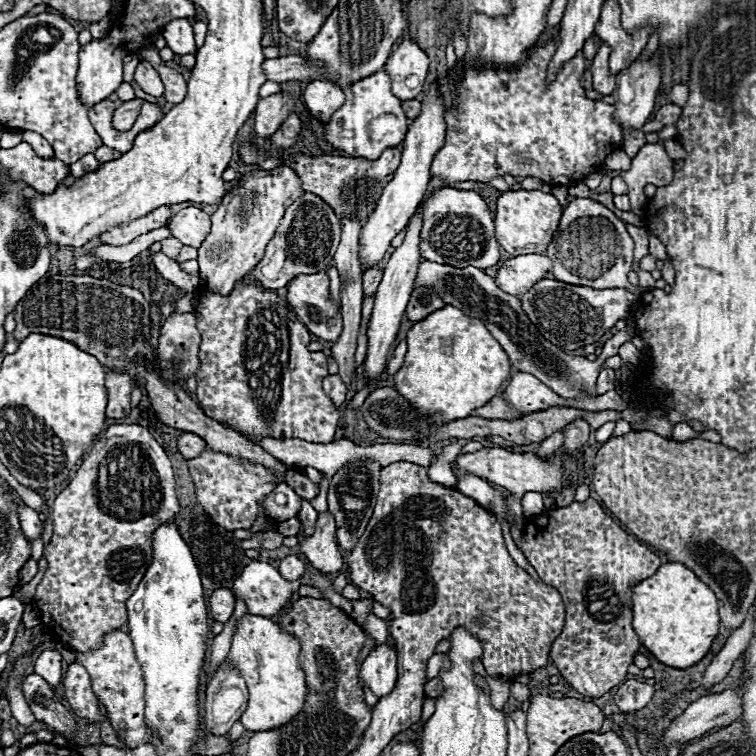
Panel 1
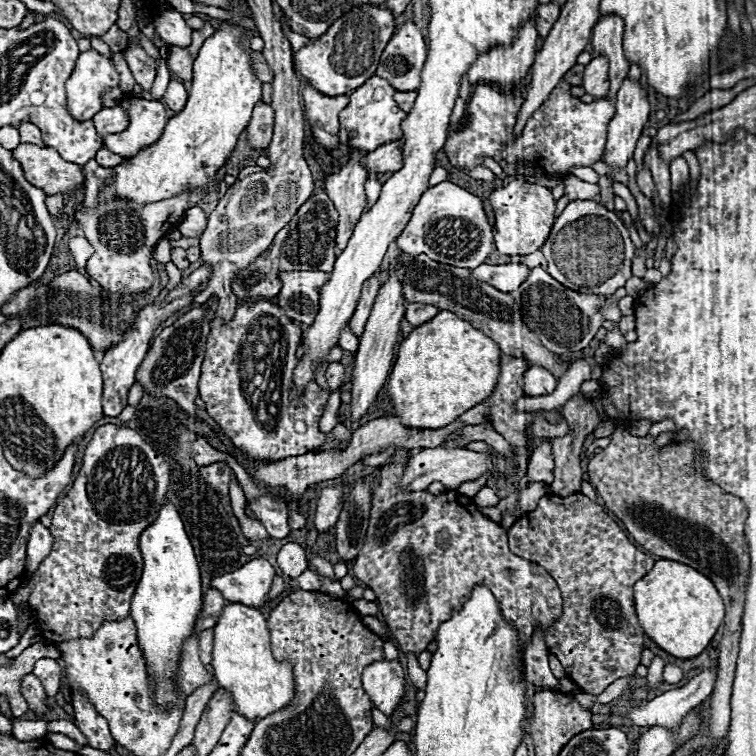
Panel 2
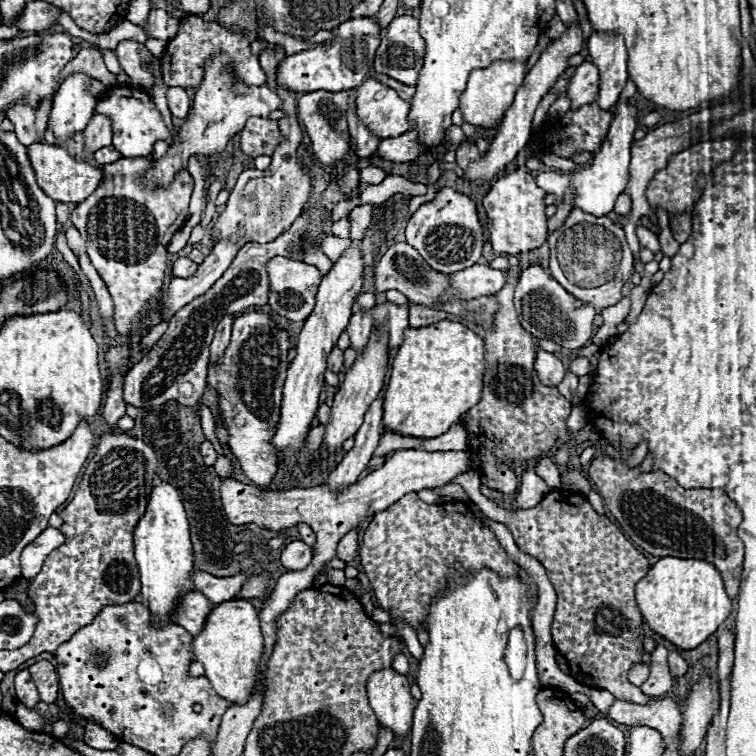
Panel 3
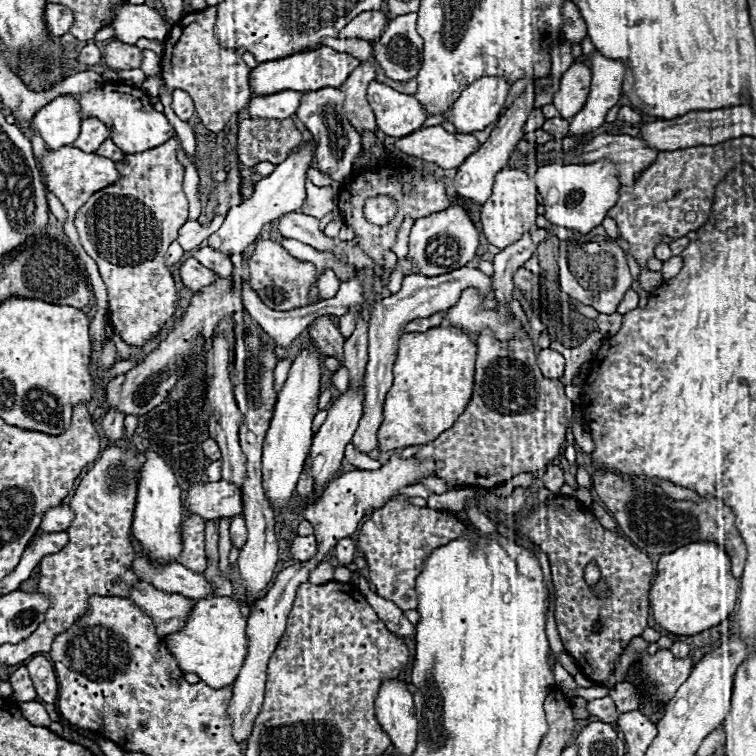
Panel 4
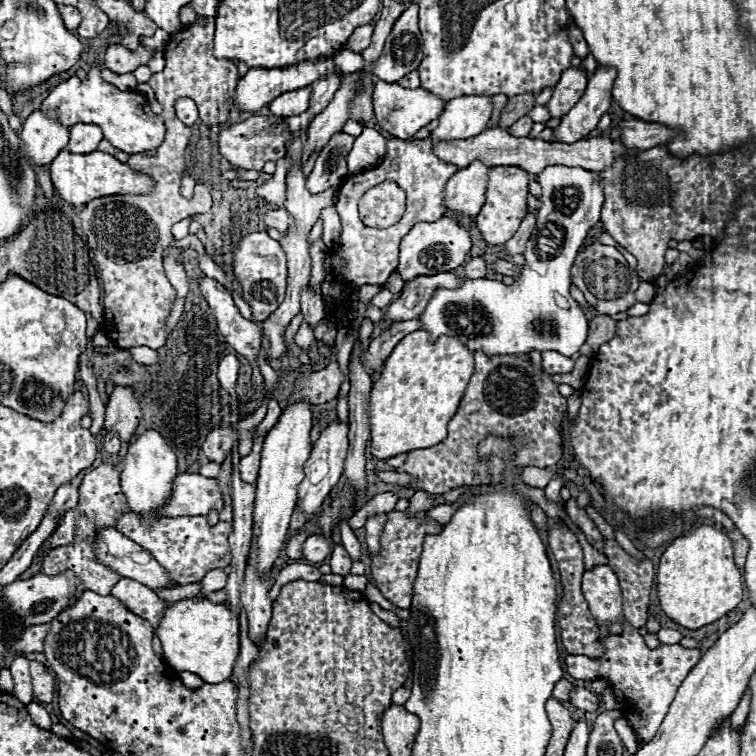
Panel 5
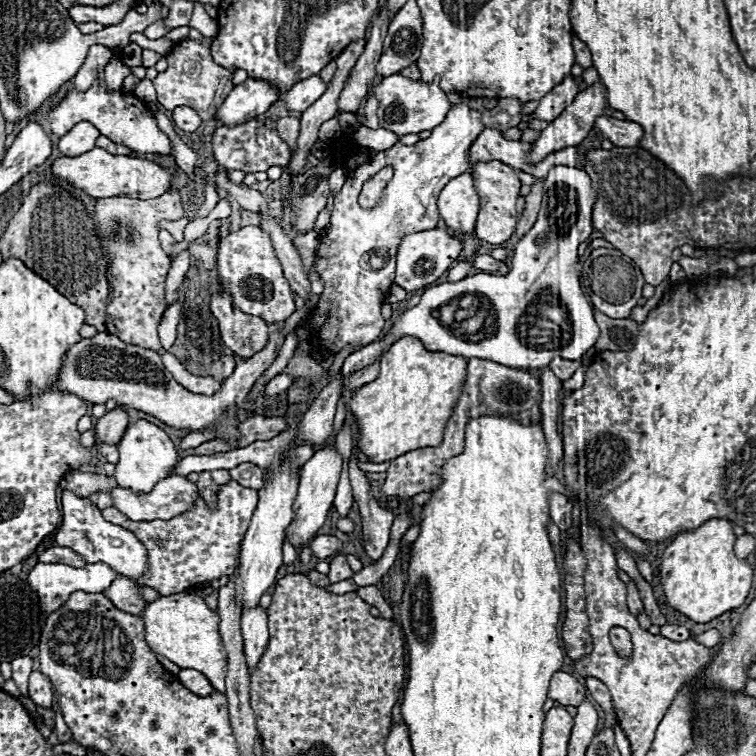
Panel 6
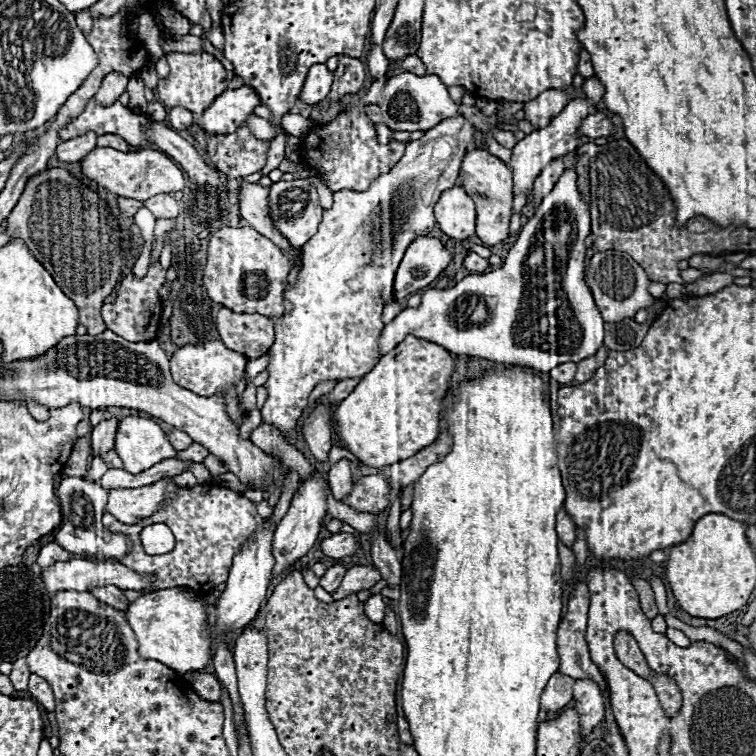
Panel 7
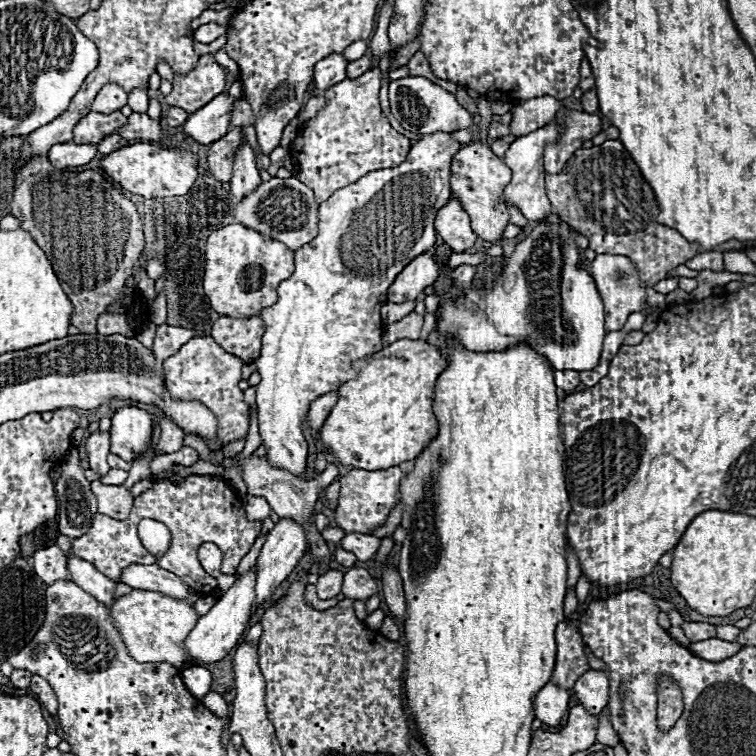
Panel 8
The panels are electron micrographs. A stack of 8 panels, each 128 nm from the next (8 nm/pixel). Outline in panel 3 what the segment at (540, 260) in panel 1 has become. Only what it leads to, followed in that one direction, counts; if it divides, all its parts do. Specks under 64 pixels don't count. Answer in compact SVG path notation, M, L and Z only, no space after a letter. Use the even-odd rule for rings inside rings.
M474 264L466 270L452 274L452 288L446 296L454 298L478 298L486 294L496 294L508 282L508 274L504 270L494 270L484 264Z

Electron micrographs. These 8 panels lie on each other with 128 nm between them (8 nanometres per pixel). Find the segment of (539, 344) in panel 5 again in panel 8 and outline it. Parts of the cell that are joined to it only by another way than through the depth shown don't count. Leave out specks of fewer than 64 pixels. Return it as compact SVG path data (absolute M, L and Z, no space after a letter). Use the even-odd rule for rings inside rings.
M542 220L522 242L516 244L514 252L506 260L504 270L490 288L472 286L462 298L440 302L436 322L438 332L446 338L456 338L466 350L472 352L502 352L516 344L526 344L544 356L554 370L592 370L600 360L600 350L606 336L604 306L592 276L580 264L582 258L574 238L576 234L578 230L564 220Z

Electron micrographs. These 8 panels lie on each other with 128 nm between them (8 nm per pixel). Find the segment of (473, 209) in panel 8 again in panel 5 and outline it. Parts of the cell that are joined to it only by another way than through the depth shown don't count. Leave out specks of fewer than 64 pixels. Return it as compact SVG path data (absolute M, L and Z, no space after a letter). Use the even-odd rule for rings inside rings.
M494 166L490 170L490 180L488 180L488 192L486 192L486 202L476 216L478 230L482 232L484 240L488 244L506 244L516 230L520 228L520 222L528 214L526 198L528 198L528 172L516 166Z

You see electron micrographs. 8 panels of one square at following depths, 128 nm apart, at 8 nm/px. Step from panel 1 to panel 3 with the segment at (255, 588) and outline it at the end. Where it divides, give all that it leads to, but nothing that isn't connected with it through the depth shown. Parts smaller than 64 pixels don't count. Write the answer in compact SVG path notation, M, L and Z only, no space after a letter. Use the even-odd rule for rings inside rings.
M244 570L240 574L228 576L228 578L218 578L208 572L194 572L194 590L204 592L214 604L222 604L226 600L234 600L238 592L242 590L242 584L250 580L256 572L254 570Z

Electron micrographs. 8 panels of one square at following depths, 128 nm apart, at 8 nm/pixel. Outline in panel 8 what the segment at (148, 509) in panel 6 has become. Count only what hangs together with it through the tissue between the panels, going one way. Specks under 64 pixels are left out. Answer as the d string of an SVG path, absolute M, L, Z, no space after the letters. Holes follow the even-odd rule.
M98 480L92 482L92 490L98 498L98 512L106 514L114 520L126 520L132 504L134 504L134 496L130 494L128 488L124 486L102 486Z

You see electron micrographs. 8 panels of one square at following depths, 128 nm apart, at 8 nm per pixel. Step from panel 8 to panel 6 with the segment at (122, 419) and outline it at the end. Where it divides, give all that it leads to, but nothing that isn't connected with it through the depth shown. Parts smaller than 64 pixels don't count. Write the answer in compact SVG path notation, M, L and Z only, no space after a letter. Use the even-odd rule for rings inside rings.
M146 420L128 426L122 442L118 442L118 450L120 450L120 460L116 464L114 478L120 488L130 488L134 494L148 494L156 486L156 482L170 476L170 472L178 462L176 446L168 438L168 434L156 424L150 424Z

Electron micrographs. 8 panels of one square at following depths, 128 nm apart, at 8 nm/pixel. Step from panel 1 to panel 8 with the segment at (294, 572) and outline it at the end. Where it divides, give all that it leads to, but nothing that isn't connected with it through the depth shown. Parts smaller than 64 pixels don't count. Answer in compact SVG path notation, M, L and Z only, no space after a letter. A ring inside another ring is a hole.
M352 532L352 534L346 534L340 540L338 546L342 550L346 550L346 552L354 552L358 560L366 562L366 560L370 560L376 554L376 550L380 546L380 538L374 538L370 534L356 534L356 532Z

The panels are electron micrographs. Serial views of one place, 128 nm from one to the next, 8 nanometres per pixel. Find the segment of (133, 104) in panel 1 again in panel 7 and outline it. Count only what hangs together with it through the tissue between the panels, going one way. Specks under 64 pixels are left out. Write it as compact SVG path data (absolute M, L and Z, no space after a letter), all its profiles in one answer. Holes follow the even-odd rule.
M86 132L82 136L62 140L56 148L56 156L62 162L78 162L78 158L82 158L82 154L88 154L90 150L94 150L94 146L96 146L96 134Z

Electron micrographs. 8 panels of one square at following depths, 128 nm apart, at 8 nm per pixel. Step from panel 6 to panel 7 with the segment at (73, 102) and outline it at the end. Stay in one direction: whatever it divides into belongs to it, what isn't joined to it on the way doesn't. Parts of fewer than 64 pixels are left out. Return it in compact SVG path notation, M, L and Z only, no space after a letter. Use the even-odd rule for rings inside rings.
M90 98L84 112L60 128L60 138L74 138L74 134L82 134L82 130L94 130L98 136L118 134L130 146L148 148L152 140L146 136L146 124L148 118L144 114L122 106L118 100L104 106L96 102L96 98Z

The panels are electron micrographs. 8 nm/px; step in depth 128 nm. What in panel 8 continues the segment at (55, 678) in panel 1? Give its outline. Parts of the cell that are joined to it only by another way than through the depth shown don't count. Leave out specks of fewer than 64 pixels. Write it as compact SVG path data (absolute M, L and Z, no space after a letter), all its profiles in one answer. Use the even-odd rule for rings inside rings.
M36 674L32 676L30 690L34 692L34 696L40 700L40 704L42 704L50 714L56 714L56 708L58 708L56 694L54 694L54 690L50 688L50 684L48 684L42 676L36 676Z

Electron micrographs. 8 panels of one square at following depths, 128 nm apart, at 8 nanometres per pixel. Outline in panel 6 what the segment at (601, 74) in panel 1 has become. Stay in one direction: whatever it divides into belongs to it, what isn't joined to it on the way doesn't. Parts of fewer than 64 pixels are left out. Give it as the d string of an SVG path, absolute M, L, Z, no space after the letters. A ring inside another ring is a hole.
M566 76L558 86L554 86L538 104L536 108L536 116L538 120L546 120L552 122L554 118L558 118L566 106L570 106L570 102L574 102L576 94L578 94L578 82L574 76Z

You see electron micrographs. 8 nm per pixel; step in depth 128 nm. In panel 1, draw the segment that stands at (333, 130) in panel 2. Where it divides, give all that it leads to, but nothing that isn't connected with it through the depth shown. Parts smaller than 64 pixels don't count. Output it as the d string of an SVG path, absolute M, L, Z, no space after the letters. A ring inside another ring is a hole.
M314 80L304 90L306 108L320 122L328 122L332 112L338 110L338 106L342 106L344 100L346 98L344 98L342 88L334 82L326 82L326 80Z

